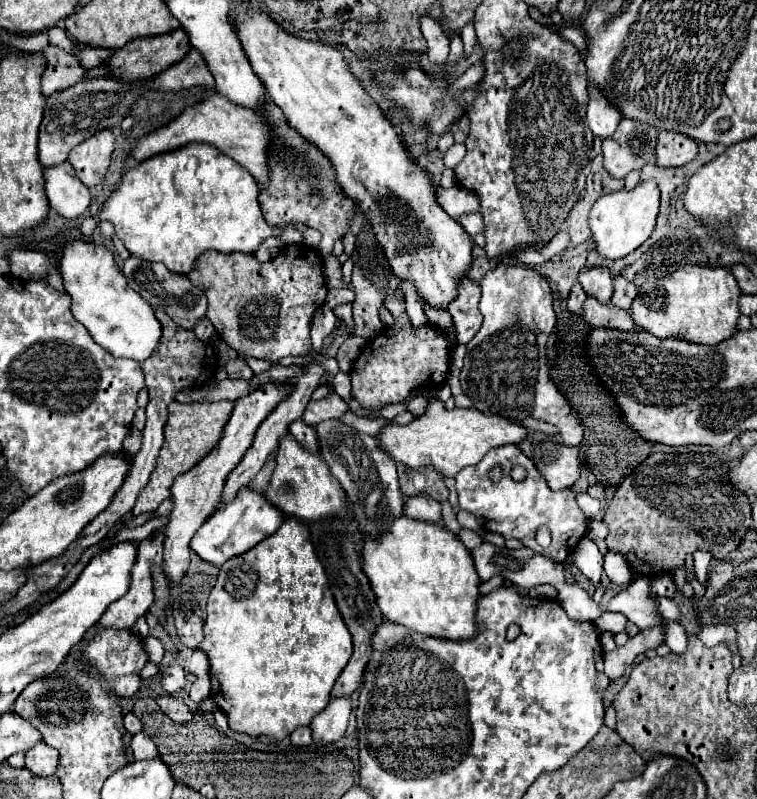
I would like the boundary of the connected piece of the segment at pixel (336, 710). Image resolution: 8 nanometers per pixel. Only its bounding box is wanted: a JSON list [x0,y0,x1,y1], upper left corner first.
[311,697,351,745]

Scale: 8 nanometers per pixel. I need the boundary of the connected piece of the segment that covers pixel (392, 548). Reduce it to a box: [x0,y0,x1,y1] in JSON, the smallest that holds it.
[363,515,481,641]

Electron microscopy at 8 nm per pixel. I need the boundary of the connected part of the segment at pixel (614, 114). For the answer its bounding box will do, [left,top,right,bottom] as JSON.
[587,89,621,139]

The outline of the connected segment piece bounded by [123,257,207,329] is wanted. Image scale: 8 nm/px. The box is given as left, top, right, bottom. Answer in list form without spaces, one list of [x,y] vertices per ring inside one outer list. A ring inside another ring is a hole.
[[[129,257],[123,263],[123,275],[125,275],[125,279],[127,279],[131,289],[135,289],[153,307],[161,307],[183,329],[193,329],[207,313],[207,297],[205,297],[205,293],[199,287],[195,287],[187,279],[187,275],[173,273],[167,267],[159,265],[159,263],[139,261],[135,257]]]

